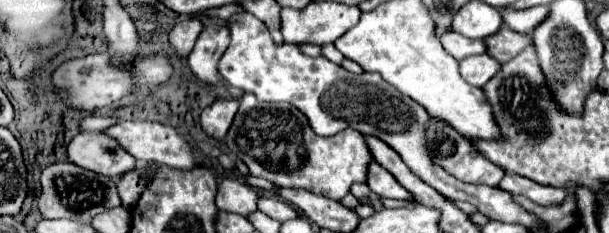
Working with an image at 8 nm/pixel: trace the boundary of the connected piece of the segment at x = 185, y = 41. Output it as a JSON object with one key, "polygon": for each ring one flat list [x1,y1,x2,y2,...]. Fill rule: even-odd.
{"polygon":[[182,20,182,22,178,22,170,30,170,44,176,50,176,54,186,56,194,48,200,32,202,32,200,20]]}

